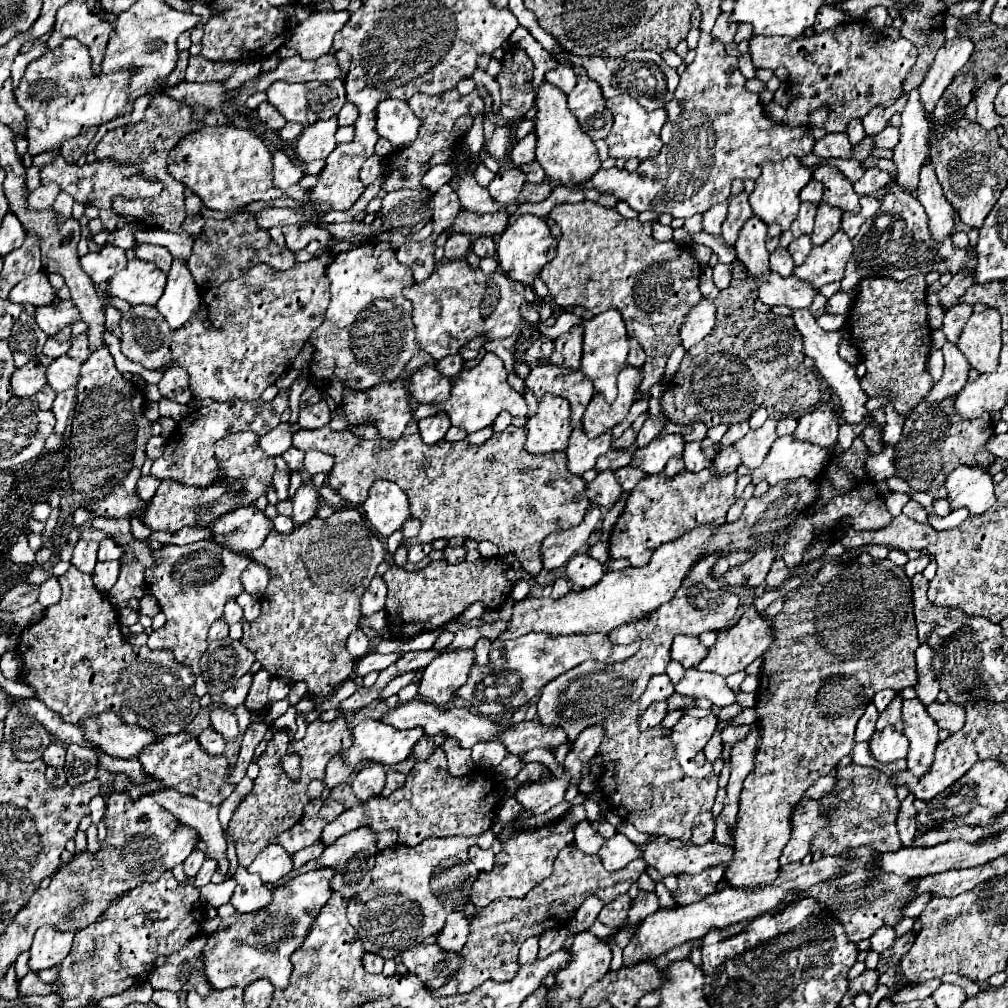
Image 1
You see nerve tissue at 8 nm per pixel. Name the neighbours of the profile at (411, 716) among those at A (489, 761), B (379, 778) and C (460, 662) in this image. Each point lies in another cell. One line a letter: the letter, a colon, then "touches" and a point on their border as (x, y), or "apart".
A: touches (483, 741)
B: apart
C: touches (431, 702)

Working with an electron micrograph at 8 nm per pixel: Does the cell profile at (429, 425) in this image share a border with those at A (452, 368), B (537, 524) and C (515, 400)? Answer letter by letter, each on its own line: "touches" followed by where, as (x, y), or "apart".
A: apart
B: touches (421, 437)
C: touches (447, 417)

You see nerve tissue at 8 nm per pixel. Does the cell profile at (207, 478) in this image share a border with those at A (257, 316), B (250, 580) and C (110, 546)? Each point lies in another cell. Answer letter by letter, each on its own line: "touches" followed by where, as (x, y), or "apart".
A: touches (237, 398)
B: apart
C: apart

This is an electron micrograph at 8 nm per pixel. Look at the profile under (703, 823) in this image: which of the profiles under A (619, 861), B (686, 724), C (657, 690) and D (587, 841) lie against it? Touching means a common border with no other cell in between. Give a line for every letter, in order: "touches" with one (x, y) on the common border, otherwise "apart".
A: apart
B: apart
C: touches (694, 819)
D: apart

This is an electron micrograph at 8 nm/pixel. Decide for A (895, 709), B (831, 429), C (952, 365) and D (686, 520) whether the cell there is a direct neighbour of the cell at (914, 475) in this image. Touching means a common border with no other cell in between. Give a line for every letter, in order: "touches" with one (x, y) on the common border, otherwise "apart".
A: apart
B: apart
C: touches (940, 399)
D: apart

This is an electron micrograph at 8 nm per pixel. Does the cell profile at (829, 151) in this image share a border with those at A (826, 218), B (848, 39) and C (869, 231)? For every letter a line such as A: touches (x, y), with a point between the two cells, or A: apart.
A: apart
B: touches (836, 132)
C: apart

